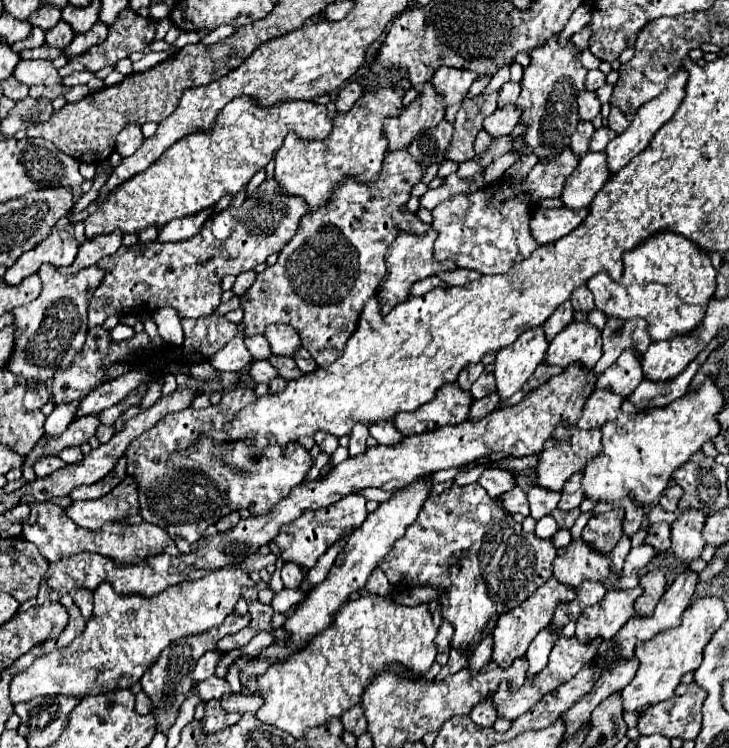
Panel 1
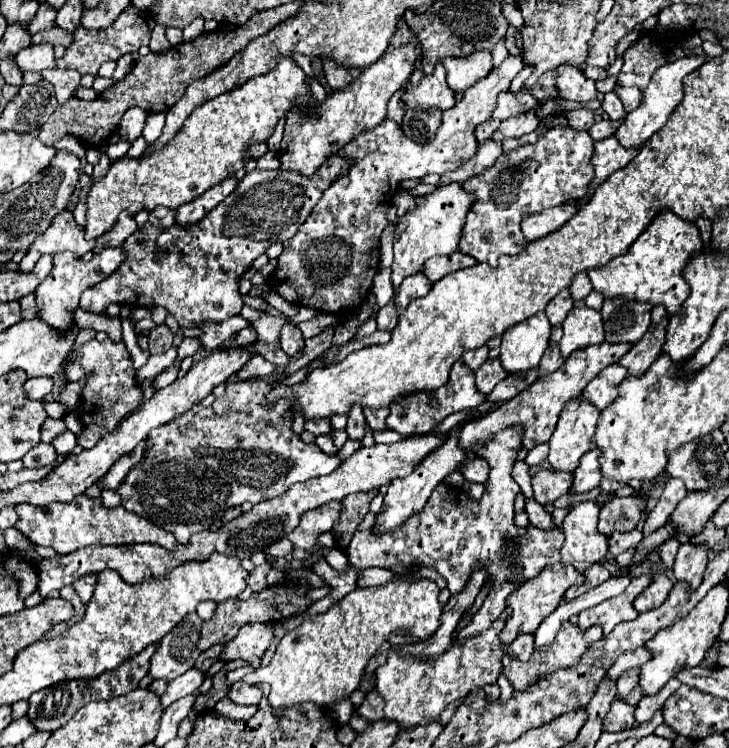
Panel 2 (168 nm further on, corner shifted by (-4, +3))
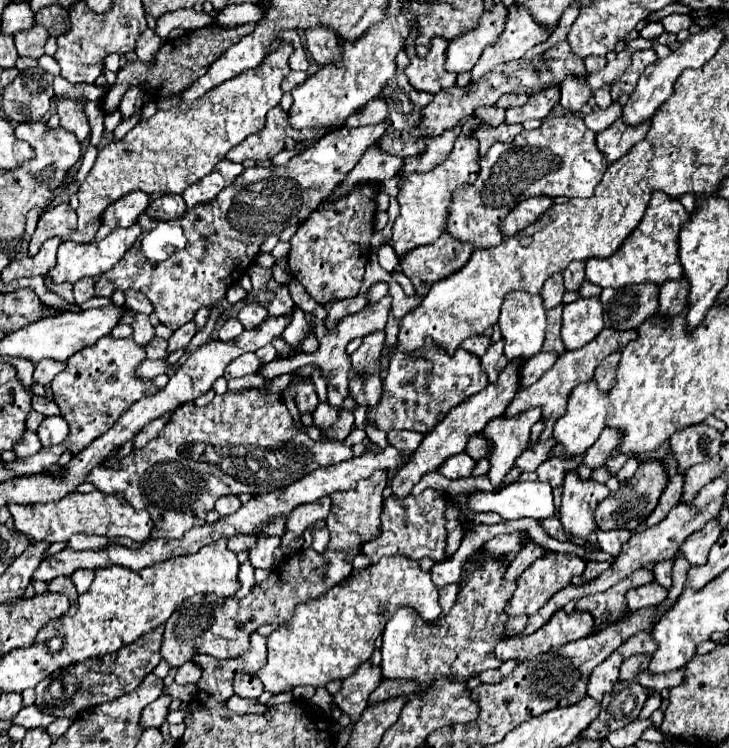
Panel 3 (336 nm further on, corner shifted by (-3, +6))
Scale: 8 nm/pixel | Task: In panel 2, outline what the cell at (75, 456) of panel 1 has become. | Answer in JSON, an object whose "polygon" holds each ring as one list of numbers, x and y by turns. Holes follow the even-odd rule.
{"polygon":[[64,431,64,433,60,433,60,435,52,441,52,445,54,445,54,449,56,449,58,453,70,455,70,451,76,447,76,435,74,435,72,431]]}

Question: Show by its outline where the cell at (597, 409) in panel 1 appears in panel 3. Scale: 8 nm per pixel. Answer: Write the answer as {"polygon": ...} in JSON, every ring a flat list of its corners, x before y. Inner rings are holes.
{"polygon":[[611,354,607,356,603,362,599,362,597,370,595,370,595,382,599,386,601,392,609,392,613,388,613,382,615,382,615,370,619,366,619,360,621,360,621,354]]}

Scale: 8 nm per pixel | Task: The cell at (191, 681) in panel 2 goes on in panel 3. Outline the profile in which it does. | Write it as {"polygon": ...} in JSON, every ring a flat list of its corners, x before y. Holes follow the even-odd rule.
{"polygon":[[161,694,157,700,153,700,145,710,143,710,143,726,151,728,159,728,163,722,165,722,165,716,167,716,167,708,171,704,171,696,169,694]]}

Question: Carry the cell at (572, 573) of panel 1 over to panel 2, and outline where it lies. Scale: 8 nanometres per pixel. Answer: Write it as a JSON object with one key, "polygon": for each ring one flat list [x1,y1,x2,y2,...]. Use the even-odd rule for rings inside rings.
{"polygon":[[584,501,584,503,572,505,570,513,562,521,562,531,564,531,564,537,566,537,564,545,560,549,562,563,572,563,578,571,586,571,590,565,600,563,606,557,606,553,608,553,608,537,602,535,596,529,596,525,598,525,598,511,600,511,598,501]]}

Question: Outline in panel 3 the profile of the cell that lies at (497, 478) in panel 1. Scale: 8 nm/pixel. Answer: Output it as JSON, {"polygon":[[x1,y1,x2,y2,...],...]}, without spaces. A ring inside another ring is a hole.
{"polygon":[[461,452,459,456,453,456,453,460,447,460,443,464,443,468,439,468,439,472,447,478,467,478,473,474,477,462,467,456,467,452]]}

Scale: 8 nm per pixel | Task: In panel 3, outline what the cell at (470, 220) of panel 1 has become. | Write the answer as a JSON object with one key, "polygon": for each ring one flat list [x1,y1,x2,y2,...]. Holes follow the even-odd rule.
{"polygon":[[579,114,545,118,537,130,523,130,513,142,493,144,479,160,479,178,455,192,447,232,473,248,493,248,503,242,501,222,523,200,533,196,589,198,607,170,607,160,595,144,595,134]]}

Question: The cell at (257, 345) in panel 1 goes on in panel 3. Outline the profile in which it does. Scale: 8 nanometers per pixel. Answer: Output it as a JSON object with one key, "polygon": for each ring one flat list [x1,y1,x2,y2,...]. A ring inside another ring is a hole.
{"polygon":[[231,316,223,326,221,326,221,330,219,330,219,340,223,340,223,342,229,342,229,340,233,340,233,338,237,338,237,336,241,336,243,334,243,324,235,318,235,316]]}

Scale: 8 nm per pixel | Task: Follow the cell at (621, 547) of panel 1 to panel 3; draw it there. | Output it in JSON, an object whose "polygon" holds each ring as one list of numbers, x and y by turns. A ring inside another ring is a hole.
{"polygon":[[597,530,595,534,597,534,597,542,601,550,605,550,611,556,617,556,621,552,621,546,631,538,629,530,609,530,609,532]]}

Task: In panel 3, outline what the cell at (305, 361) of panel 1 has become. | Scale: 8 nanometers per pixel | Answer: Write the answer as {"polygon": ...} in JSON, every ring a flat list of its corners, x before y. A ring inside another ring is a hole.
{"polygon":[[283,286,281,290,277,290,277,296,271,300,271,304,269,304,269,314,271,316,283,316,283,314,293,314,293,300,291,300,291,296,289,296,289,290,287,290,287,286]]}

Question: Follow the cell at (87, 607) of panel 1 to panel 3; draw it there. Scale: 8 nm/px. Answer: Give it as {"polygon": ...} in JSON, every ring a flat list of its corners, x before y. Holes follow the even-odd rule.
{"polygon":[[79,570,79,572,75,572,75,576,71,576,71,580,73,580,73,584,75,584,79,594,89,590,89,586,93,582,93,576,95,576,93,570]]}

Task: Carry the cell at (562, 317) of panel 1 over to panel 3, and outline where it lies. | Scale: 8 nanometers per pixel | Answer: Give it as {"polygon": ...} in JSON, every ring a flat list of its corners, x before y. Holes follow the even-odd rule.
{"polygon":[[551,276,551,280,547,280,547,284,543,286,541,298,543,298,543,306,545,310,553,310,555,306,563,304,563,294,565,294,565,286,563,286,563,276]]}

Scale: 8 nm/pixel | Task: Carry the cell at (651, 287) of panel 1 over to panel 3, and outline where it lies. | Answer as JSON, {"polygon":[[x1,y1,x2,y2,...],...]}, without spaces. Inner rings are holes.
{"polygon":[[655,192,649,200,647,212,635,232,623,242,619,252,609,258,587,260,587,280,601,288,623,288,629,284,665,284,667,280,681,280,683,268,679,264,679,230,689,222,687,210,679,200,671,200,663,192]]}

